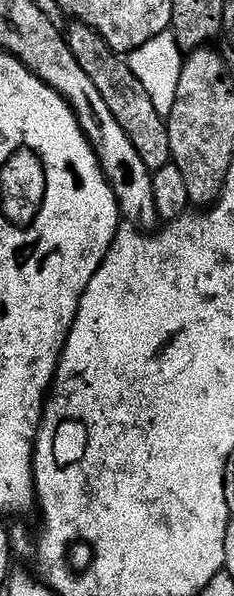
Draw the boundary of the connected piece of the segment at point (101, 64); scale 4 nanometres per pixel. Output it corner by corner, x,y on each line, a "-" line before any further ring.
71,23
65,29
64,35
76,62
92,78
96,90
108,102
108,110
116,114
116,122
124,126
124,134
132,138
132,146
136,146
136,154
144,158
144,166
150,168
151,173
158,174
161,168
170,168
172,164
172,142
168,142
168,126
166,120
159,114
152,104
152,98
148,96
144,85
136,78
130,69
129,59
119,54
96,30
92,30
87,24

